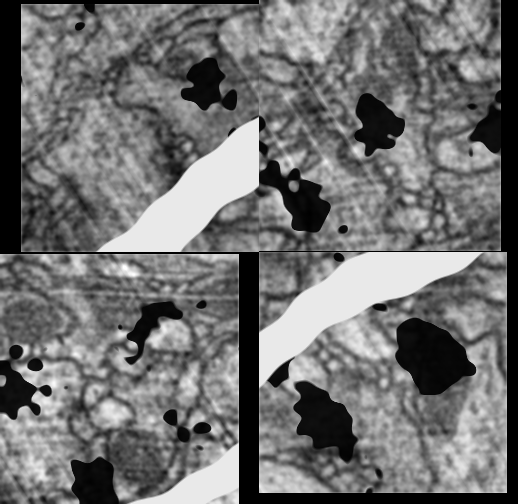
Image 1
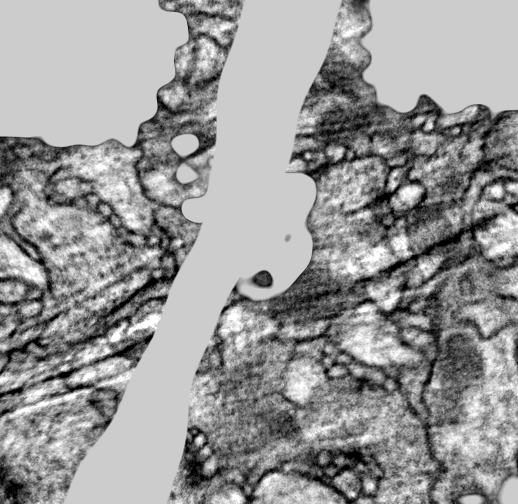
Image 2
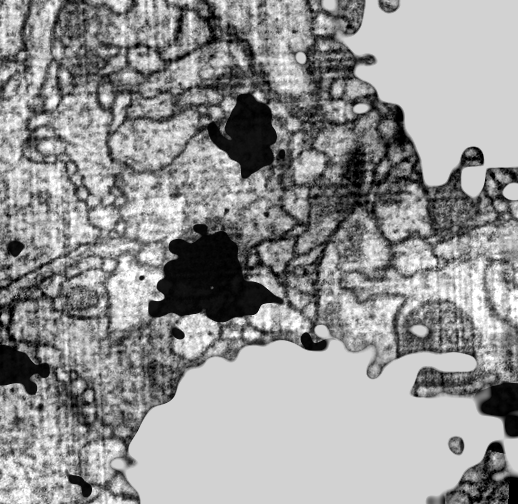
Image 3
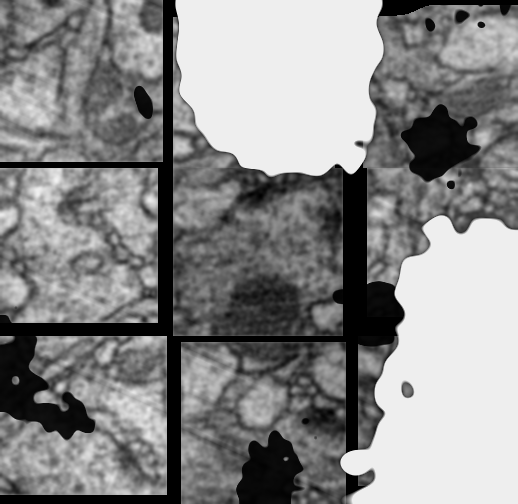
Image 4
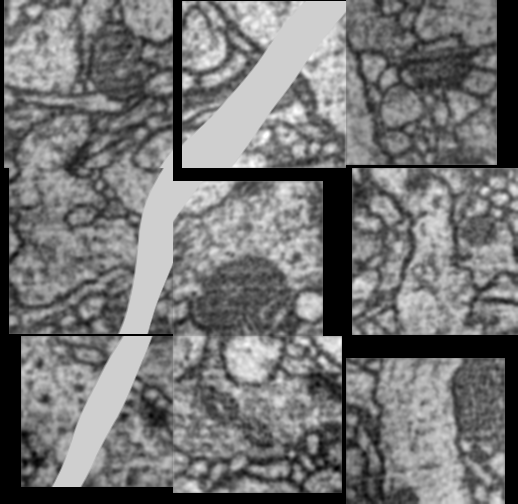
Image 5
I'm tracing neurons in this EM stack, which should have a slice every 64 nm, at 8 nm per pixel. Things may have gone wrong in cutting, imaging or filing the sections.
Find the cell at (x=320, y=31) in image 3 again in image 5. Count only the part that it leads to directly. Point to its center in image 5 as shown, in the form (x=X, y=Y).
(x=370, y=65)

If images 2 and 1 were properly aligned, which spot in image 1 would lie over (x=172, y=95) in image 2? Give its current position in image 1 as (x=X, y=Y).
(x=468, y=66)

